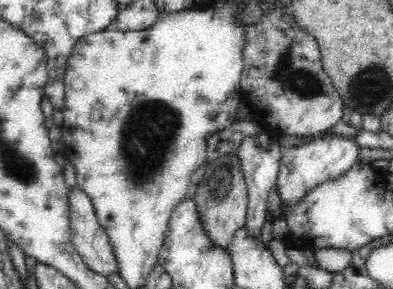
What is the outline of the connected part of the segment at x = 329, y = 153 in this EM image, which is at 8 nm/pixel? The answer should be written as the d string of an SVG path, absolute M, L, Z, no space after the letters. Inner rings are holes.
M334 134L334 137L314 139L312 143L304 143L296 149L294 147L288 149L286 153L281 155L276 185L282 211L296 205L308 191L313 189L313 186L328 178L337 178L358 162L359 151L356 143L352 139L348 139L348 136L339 136L338 134Z

